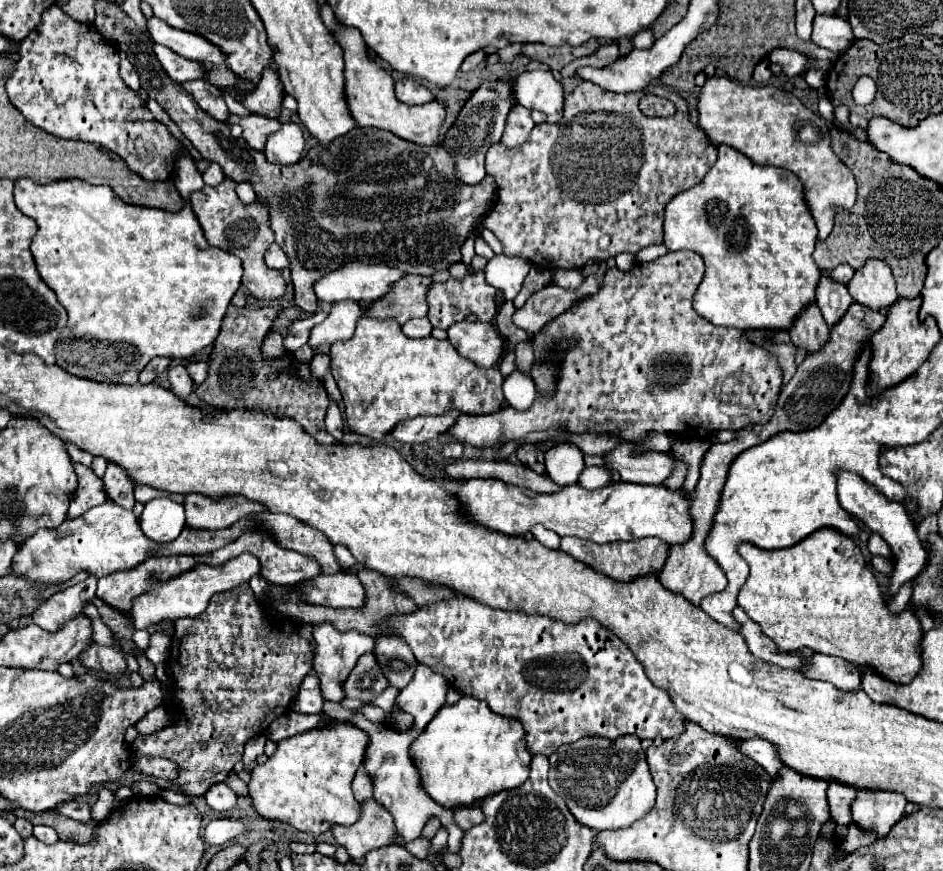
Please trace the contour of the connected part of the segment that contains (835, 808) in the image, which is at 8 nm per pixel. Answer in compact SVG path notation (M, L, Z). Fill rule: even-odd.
M836 780L828 784L828 802L830 802L830 814L834 822L848 824L852 820L850 804L854 798L856 798L856 788L850 788L848 784Z

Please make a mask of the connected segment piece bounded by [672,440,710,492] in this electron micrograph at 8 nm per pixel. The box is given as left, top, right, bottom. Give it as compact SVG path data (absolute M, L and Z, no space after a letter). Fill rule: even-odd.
M676 440L672 444L672 452L688 462L688 476L686 482L682 486L684 492L694 492L696 482L700 478L700 462L702 456L706 454L706 450L710 448L710 440Z

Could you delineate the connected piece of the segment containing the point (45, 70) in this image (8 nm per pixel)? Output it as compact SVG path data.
M58 6L48 8L42 14L42 20L26 40L20 42L20 60L16 64L14 74L6 82L6 92L12 104L24 114L28 122L34 126L66 138L66 140L82 140L98 144L114 154L118 154L132 172L146 180L166 180L172 172L174 160L178 156L178 140L168 132L168 128L158 122L146 104L130 90L118 74L118 50L110 44L94 24L82 24L64 14Z

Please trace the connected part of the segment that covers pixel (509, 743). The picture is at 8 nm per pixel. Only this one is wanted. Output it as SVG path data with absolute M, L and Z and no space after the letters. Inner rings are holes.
M462 696L456 704L444 704L438 710L438 716L434 716L434 720L430 720L424 732L414 740L410 754L418 762L424 790L444 808L470 806L500 790L522 786L528 780L532 760L532 754L526 748L526 732L522 724L518 724L518 720L506 720L506 716L490 712L490 706L474 696Z

